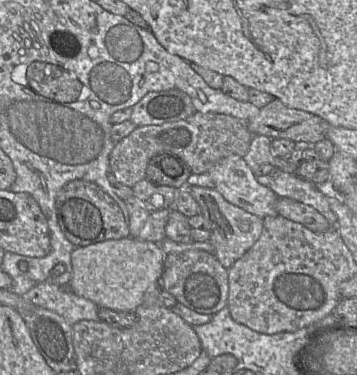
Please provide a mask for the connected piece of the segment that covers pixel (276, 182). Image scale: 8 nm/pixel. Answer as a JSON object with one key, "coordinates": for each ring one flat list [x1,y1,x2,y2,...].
{"coordinates":[[275,169,265,176,256,177,259,184,271,189,278,197,287,197,312,206,329,224,337,224,337,217,327,201,328,185,315,185,295,173]]}

